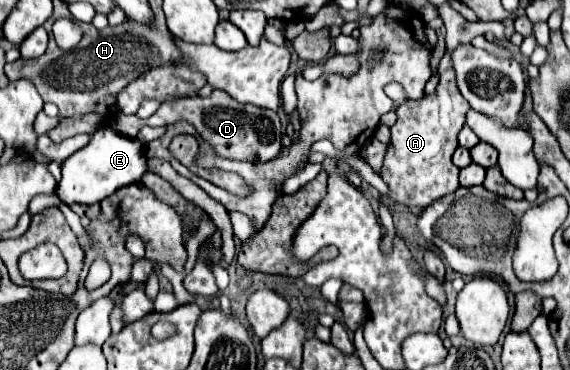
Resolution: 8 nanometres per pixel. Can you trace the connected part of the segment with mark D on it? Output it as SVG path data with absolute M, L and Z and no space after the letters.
M215 90L209 98L191 96L191 98L179 98L177 102L163 102L159 110L147 120L139 120L137 116L125 116L119 112L113 118L111 128L123 136L135 138L143 124L161 127L175 124L179 120L187 120L189 124L193 124L199 136L213 146L217 156L223 156L223 158L267 162L275 158L281 150L281 120L277 112L271 112L253 104L239 104L237 100L231 100L227 92L219 92L219 90Z

